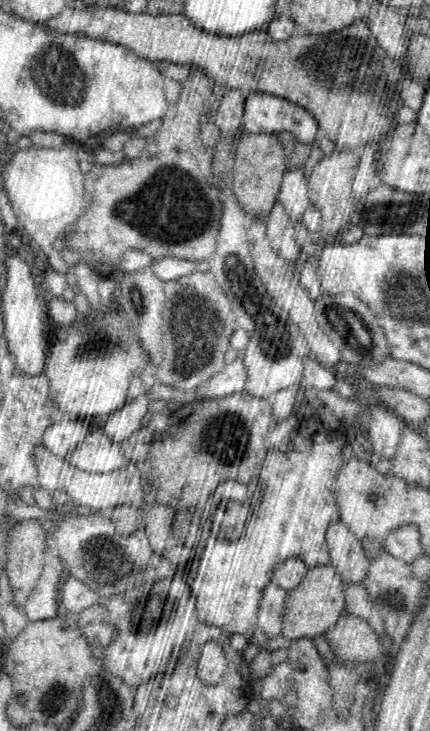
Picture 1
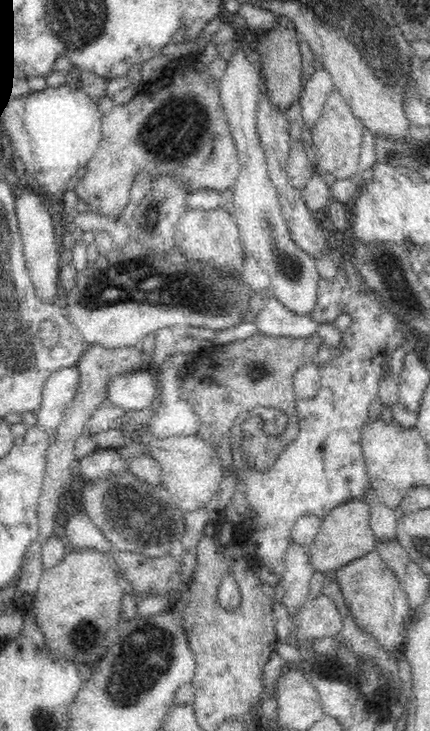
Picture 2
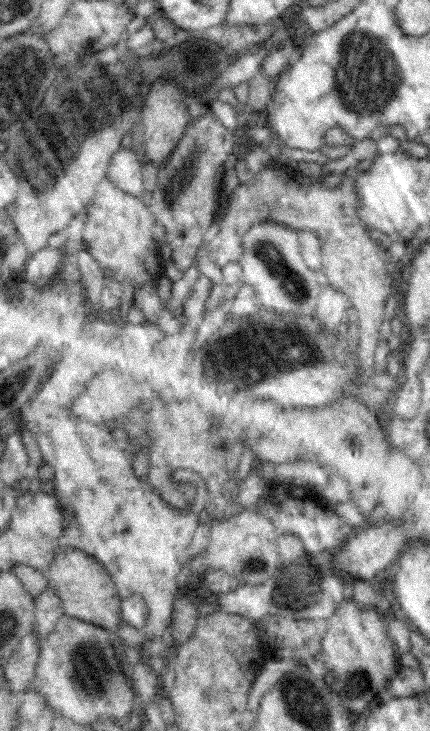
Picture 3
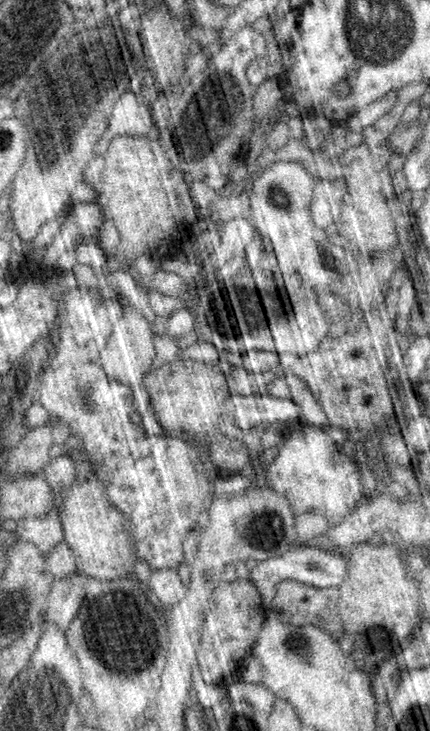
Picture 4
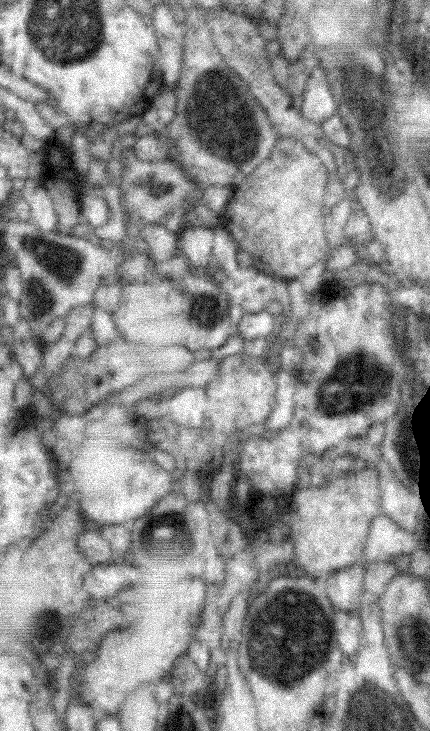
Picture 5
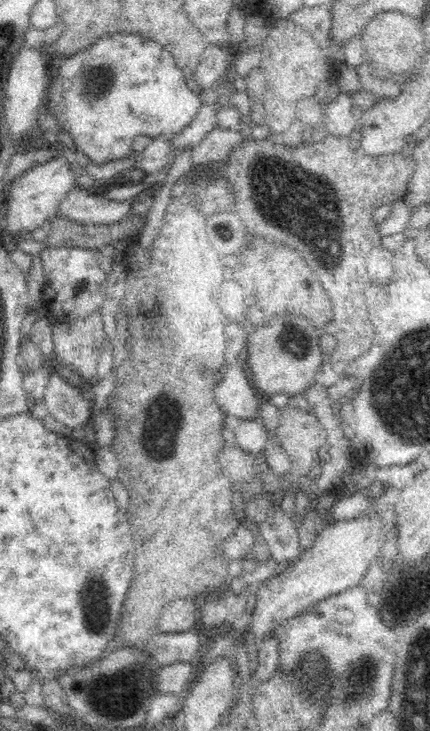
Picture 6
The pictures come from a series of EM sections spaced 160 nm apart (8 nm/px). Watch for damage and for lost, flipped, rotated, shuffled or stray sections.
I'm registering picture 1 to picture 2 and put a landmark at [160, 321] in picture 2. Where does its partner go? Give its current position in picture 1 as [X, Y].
[148, 385]

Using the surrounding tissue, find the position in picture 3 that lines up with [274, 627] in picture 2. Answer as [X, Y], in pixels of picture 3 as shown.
[168, 685]

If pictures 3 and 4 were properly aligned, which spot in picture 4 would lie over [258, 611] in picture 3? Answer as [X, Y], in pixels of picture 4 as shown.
[276, 570]

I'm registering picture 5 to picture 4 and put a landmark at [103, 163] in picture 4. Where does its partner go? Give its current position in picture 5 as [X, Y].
[331, 161]

